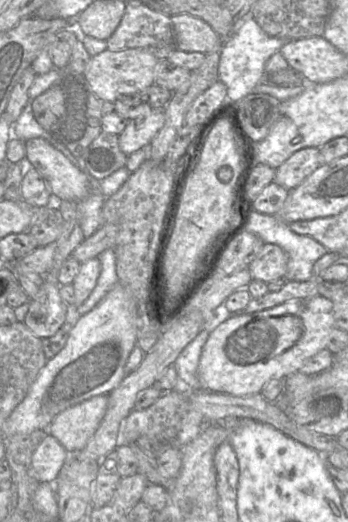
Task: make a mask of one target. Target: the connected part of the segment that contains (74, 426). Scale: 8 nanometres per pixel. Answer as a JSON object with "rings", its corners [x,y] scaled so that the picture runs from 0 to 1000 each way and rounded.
{"rings":[[[310,757],[270,759],[170,791],[132,822],[195,868],[233,864],[279,824],[310,776]]]}

